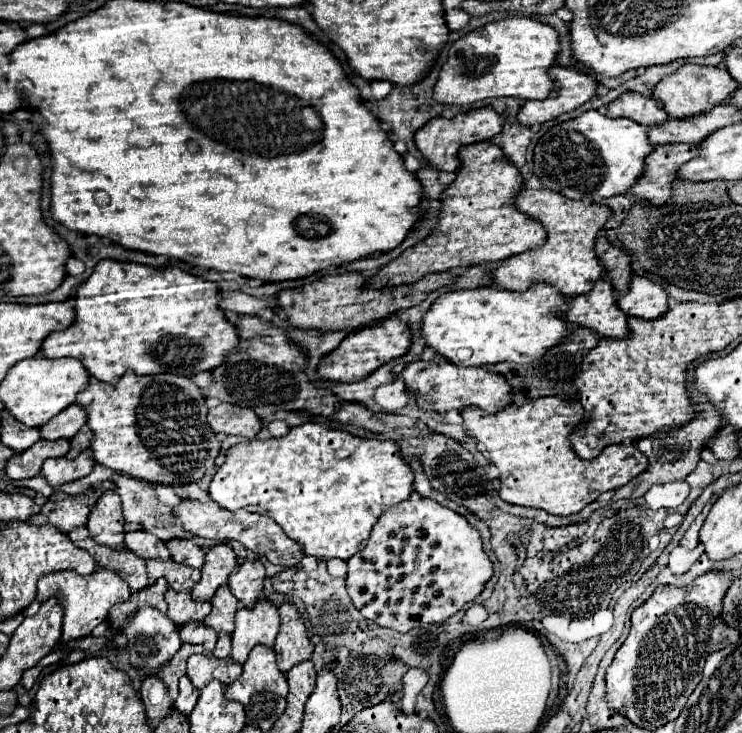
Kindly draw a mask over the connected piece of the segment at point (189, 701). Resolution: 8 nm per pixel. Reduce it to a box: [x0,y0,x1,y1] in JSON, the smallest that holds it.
[174,675,199,713]

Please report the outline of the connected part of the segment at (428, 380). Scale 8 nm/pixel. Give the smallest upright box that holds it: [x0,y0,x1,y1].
[397,357,511,413]

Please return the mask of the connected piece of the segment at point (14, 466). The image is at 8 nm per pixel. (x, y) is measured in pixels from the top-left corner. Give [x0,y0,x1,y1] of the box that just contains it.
[5,439,69,479]

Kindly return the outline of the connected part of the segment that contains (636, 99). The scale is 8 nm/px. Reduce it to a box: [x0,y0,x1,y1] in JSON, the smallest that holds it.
[607,91,667,125]

